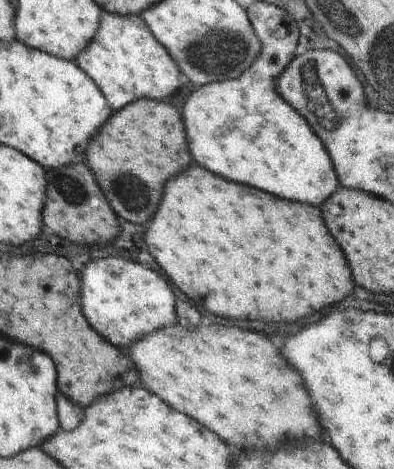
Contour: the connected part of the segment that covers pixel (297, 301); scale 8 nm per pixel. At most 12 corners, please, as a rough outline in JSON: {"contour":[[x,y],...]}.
{"contour":[[198,165],[144,241],[194,305],[294,323],[346,299],[320,209]]}

